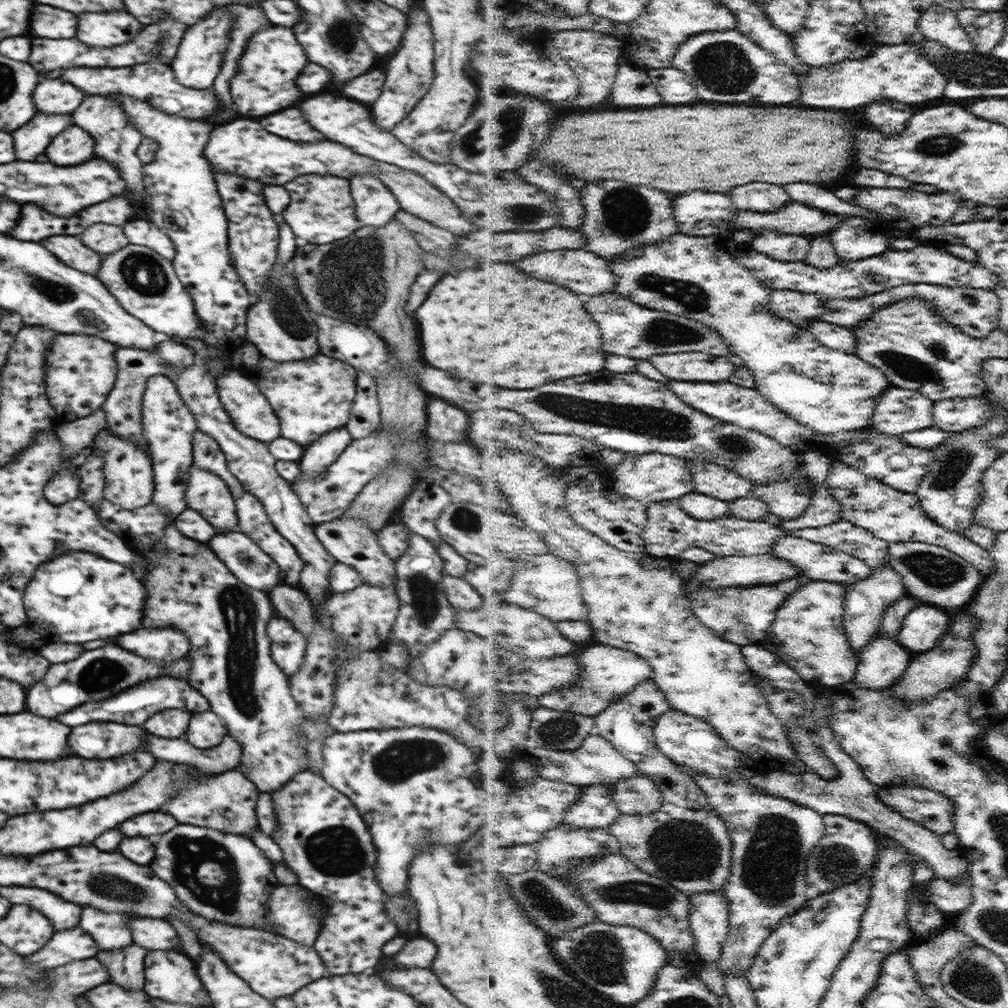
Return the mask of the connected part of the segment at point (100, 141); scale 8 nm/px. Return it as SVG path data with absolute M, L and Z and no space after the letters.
M88 96L80 104L80 108L72 114L74 124L84 128L94 140L96 140L96 157L117 166L122 178L127 182L128 188L134 192L134 200L146 208L149 204L149 196L144 192L143 162L136 154L137 148L142 142L143 136L139 130L128 120L124 108L120 108L118 102L102 96Z

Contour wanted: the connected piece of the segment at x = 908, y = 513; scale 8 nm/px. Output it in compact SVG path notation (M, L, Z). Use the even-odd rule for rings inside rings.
M844 461L834 463L832 472L827 482L837 499L843 504L843 518L871 530L876 536L894 543L899 542L927 542L938 546L947 547L955 551L963 559L967 559L972 566L979 568L986 579L994 573L994 560L988 549L972 542L972 539L940 526L932 519L924 508L918 493L908 493L890 486L877 478L869 477L864 470L850 466Z

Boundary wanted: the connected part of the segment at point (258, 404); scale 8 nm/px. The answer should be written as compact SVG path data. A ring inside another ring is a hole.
M229 370L224 376L219 376L215 383L217 384L217 393L222 402L223 407L230 415L234 427L246 435L248 438L269 443L274 438L280 436L280 422L278 417L274 414L274 410L270 408L270 404L266 402L266 398L258 392L258 384L254 380L244 378L244 373L238 370Z

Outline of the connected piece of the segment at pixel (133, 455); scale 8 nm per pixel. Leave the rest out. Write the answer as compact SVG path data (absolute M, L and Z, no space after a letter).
M107 428L93 438L93 446L105 455L103 475L105 480L104 499L124 510L136 510L152 502L154 494L153 462L147 452L132 439L112 434Z

